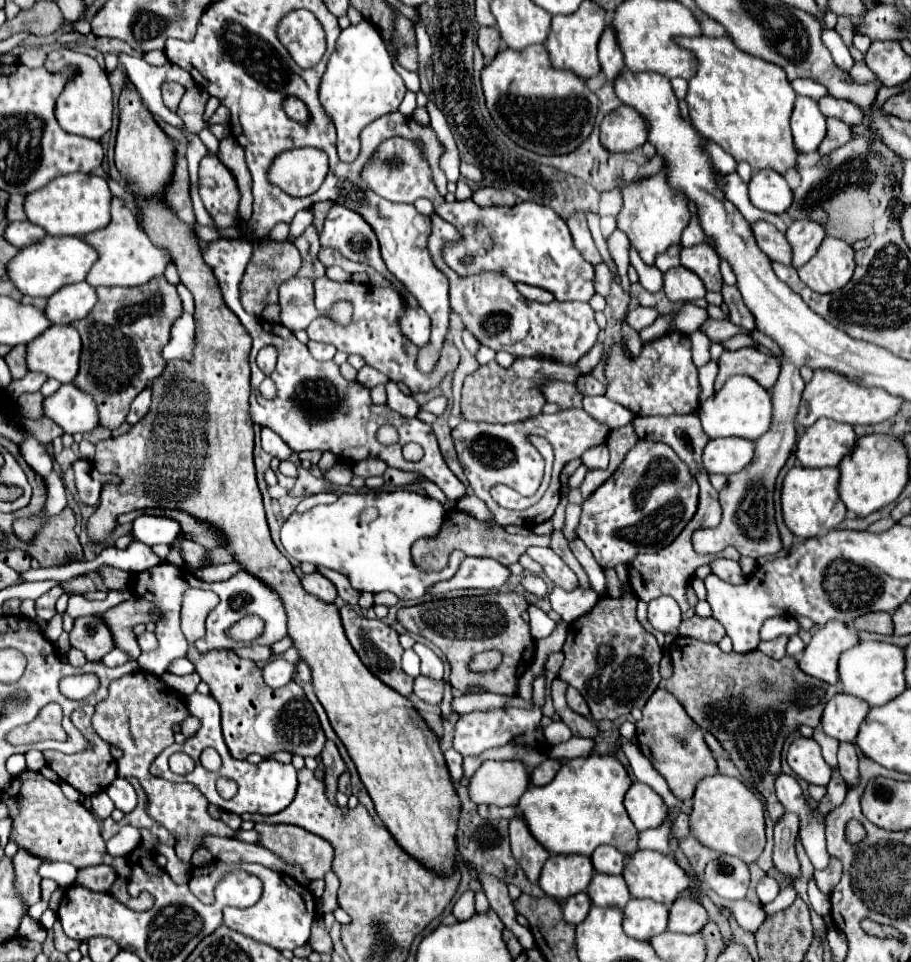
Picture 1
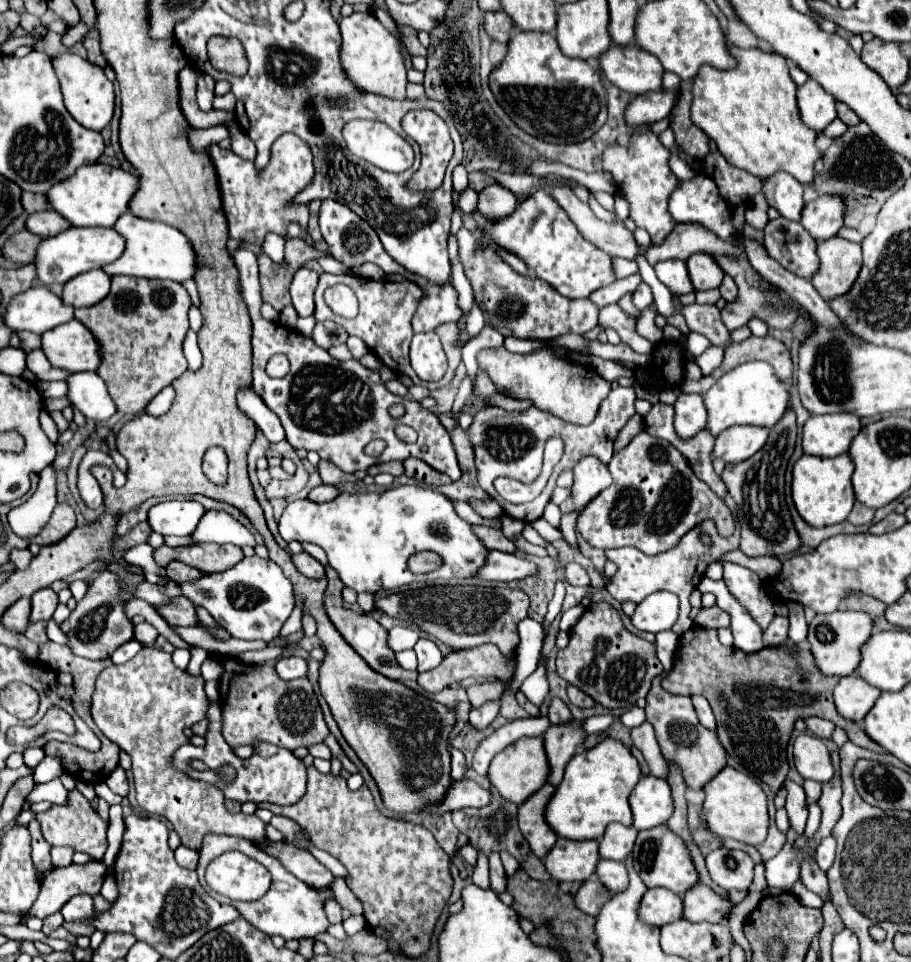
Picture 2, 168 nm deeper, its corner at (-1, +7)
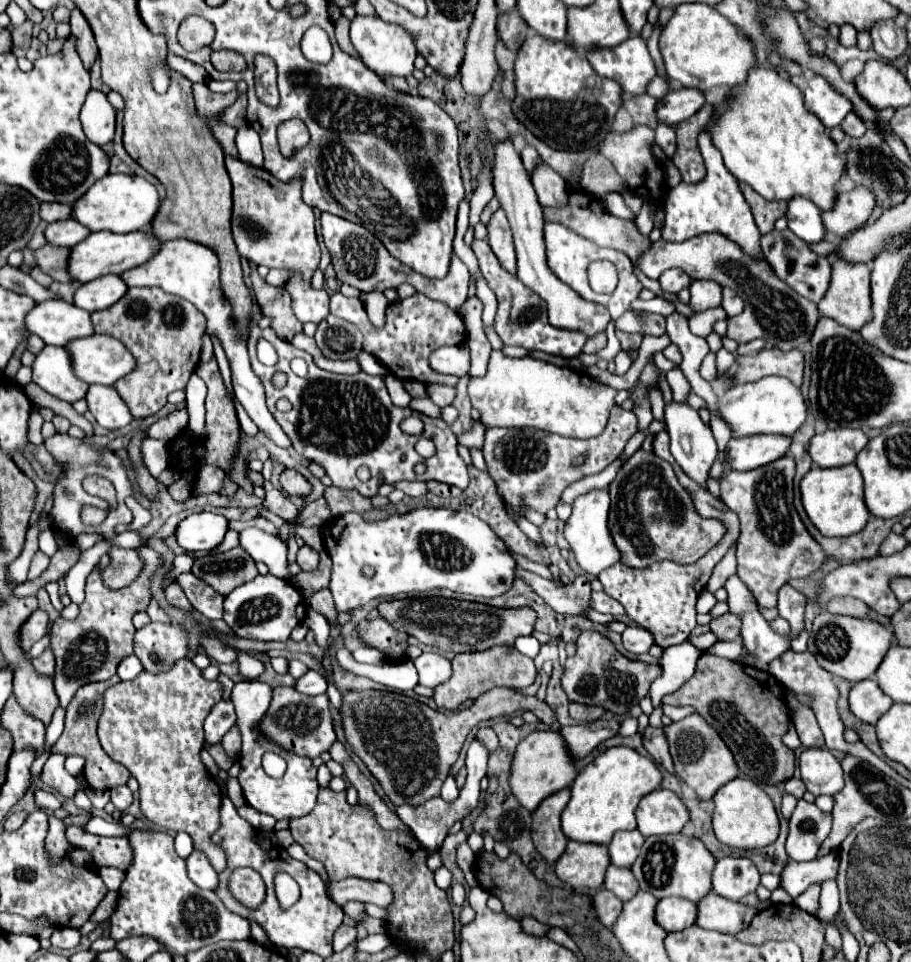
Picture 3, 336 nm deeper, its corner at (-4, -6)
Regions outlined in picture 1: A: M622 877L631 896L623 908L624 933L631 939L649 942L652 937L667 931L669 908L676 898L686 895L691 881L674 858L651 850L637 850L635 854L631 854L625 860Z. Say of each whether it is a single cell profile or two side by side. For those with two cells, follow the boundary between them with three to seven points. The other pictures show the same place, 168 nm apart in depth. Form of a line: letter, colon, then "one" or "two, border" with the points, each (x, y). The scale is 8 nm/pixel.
A: two, border (631, 898), (647, 897), (669, 907)

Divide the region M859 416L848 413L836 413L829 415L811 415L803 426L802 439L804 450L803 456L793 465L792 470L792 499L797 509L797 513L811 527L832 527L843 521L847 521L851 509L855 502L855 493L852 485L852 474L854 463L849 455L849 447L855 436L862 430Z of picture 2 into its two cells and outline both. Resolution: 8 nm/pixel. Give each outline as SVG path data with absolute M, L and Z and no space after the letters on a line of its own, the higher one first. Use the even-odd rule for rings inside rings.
M848 413L811 415L803 426L802 439L804 454L819 457L834 457L849 451L851 441L862 430L859 416Z
M848 452L834 457L803 454L793 465L792 499L797 513L811 527L832 527L847 521L855 502L852 485L854 463Z

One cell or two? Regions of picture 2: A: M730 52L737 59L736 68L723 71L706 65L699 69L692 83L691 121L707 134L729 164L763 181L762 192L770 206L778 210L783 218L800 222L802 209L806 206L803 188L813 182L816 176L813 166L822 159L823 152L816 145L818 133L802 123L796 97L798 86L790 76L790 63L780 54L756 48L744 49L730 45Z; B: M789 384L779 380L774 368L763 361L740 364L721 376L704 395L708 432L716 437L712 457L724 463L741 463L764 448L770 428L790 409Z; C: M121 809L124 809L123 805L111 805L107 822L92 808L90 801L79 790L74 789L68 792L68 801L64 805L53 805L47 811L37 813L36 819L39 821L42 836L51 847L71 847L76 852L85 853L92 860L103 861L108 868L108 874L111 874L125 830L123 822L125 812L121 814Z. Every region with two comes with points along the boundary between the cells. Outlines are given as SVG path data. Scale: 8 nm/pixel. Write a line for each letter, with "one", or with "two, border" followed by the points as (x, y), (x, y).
A: two, border (763, 181), (777, 171), (785, 171), (803, 185)
B: two, border (769, 428), (750, 424), (735, 424), (727, 427), (715, 436)
C: two, border (108, 822), (106, 832), (107, 846), (102, 860)

